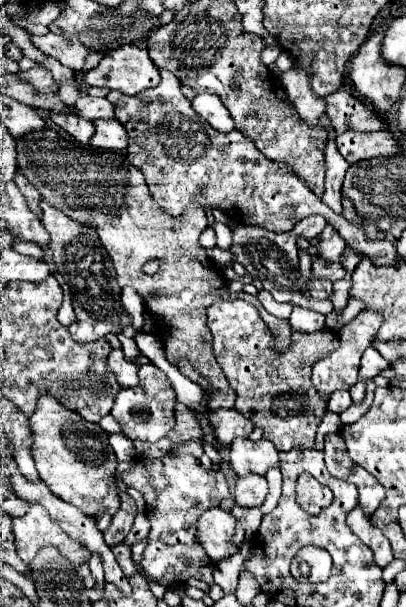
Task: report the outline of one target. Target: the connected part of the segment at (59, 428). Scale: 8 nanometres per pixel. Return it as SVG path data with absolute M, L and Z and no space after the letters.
M41 394L29 420L33 424L33 458L39 478L51 488L51 492L91 518L97 518L103 512L113 516L119 510L121 500L115 484L117 458L107 440L107 432L99 424L91 424L77 412L67 410L49 394Z

